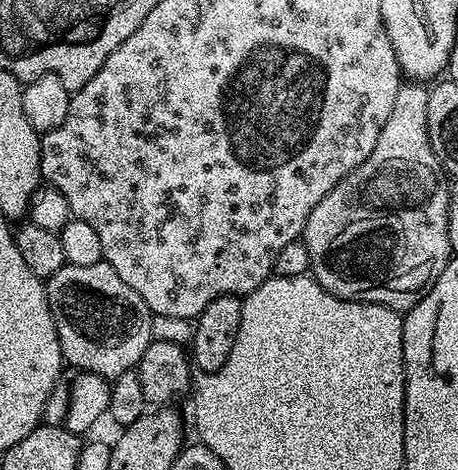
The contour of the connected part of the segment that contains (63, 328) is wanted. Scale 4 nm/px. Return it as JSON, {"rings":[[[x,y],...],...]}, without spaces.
{"rings":[[[100,261],[95,264],[82,265],[81,267],[62,266],[56,274],[46,279],[47,303],[53,316],[53,324],[57,328],[57,336],[61,344],[66,365],[77,370],[88,370],[101,377],[114,380],[118,374],[126,370],[136,369],[145,352],[145,348],[153,341],[151,334],[151,321],[153,315],[150,308],[113,272],[109,263]]]}

